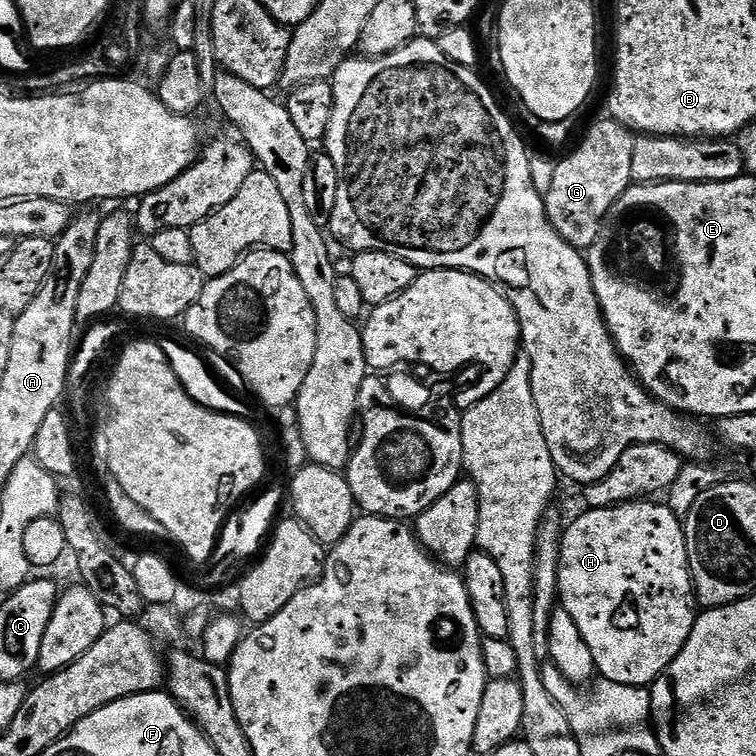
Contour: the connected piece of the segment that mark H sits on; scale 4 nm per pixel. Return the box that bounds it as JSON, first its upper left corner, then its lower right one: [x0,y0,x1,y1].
[558,502,698,688]

